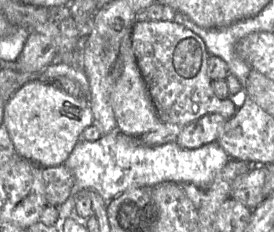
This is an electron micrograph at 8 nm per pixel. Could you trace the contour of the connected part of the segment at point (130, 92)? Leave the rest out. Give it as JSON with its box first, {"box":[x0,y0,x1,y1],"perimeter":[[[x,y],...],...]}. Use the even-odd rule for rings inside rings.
{"box":[110,37,170,136],"perimeter":[[[127,37],[122,41],[121,55],[122,55],[122,73],[118,78],[117,82],[115,83],[113,90],[110,94],[110,103],[116,119],[118,131],[129,136],[142,136],[156,129],[162,124],[170,124],[163,123],[157,115],[151,97],[149,95],[146,83],[141,75],[141,72],[136,62],[136,58],[132,49],[132,39]]]}

